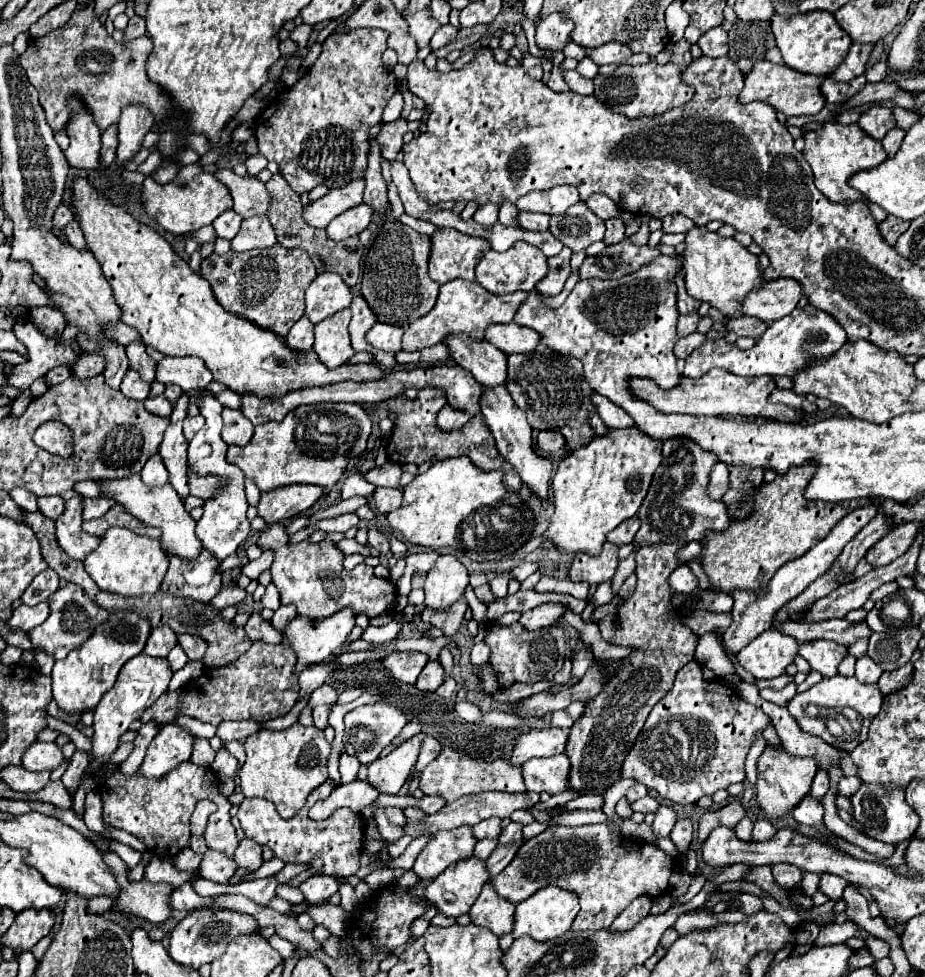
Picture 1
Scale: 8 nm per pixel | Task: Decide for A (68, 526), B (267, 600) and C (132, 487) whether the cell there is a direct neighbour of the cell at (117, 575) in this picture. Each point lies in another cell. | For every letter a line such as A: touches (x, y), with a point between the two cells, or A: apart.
A: touches (93, 550)
B: apart
C: touches (162, 548)

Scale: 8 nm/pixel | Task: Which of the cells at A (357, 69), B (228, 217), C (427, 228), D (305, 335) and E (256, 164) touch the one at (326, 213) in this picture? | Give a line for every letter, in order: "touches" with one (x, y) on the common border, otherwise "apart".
A: touches (347, 184)
B: apart
C: apart
D: apart
E: apart

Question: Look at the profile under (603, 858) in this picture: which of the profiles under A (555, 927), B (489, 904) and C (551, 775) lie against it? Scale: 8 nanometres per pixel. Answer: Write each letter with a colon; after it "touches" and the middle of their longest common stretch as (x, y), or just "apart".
A: touches (561, 888)
B: touches (499, 894)
C: apart

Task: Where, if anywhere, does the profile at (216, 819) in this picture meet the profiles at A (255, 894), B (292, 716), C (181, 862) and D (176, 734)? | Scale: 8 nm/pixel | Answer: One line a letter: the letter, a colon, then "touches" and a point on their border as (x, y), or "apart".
A: apart
B: apart
C: touches (179, 851)
D: touches (162, 776)

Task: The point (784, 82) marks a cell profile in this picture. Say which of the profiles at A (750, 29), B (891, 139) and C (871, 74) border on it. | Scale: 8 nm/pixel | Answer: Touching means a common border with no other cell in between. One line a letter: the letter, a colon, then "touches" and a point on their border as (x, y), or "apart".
A: touches (753, 65)
B: apart
C: apart

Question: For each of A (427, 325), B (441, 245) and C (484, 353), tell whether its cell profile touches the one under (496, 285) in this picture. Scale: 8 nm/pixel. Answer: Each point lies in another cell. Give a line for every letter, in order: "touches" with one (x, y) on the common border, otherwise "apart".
A: touches (499, 294)
B: touches (479, 262)
C: apart

